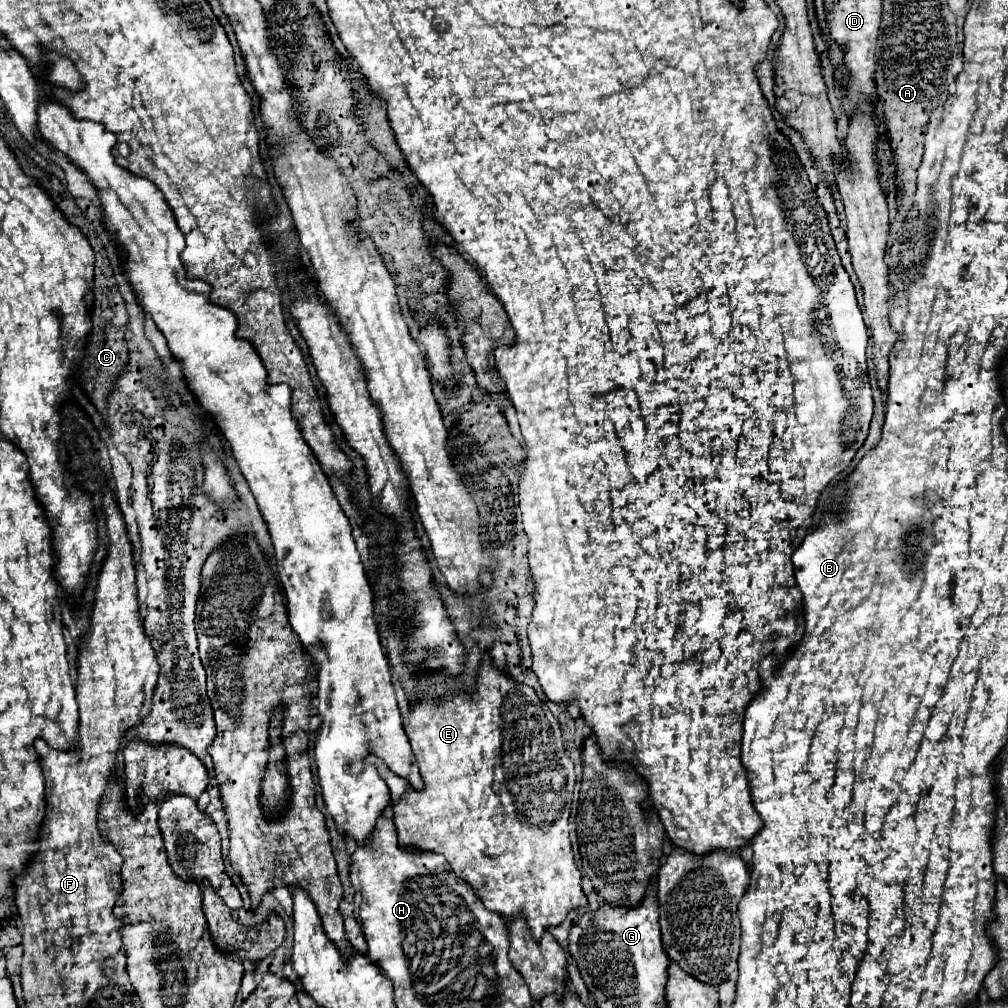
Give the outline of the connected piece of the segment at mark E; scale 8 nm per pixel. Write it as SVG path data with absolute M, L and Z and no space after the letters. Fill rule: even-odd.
M484 654L480 676L478 676L478 688L472 694L458 694L458 696L452 696L452 698L448 698L444 702L432 700L432 698L420 700L420 704L416 708L410 708L410 712L404 716L404 726L406 726L406 734L408 734L410 744L412 744L412 752L414 752L414 756L418 760L420 774L424 778L424 790L422 792L412 790L412 786L404 778L396 776L380 758L368 756L368 760L376 766L378 774L384 778L384 782L390 788L394 824L396 824L400 846L414 848L418 852L440 852L450 862L452 872L456 876L460 876L462 880L466 880L474 888L474 892L478 892L476 896L480 896L480 900L484 902L484 906L488 910L498 912L498 914L508 916L508 918L524 916L526 922L528 922L528 930L530 930L530 934L532 934L532 938L536 942L542 940L542 934L548 928L560 926L570 910L580 908L580 906L588 906L588 900L586 900L586 896L582 892L582 886L580 886L582 874L574 864L574 854L572 854L572 846L570 846L570 838L568 838L568 818L570 818L570 808L572 808L572 792L574 792L574 784L576 784L574 764L566 756L566 748L564 748L564 742L562 742L562 732L560 732L560 726L558 726L554 714L534 694L532 688L522 686L516 680L512 680L510 676L502 674L498 668L492 666L492 660L486 658L486 654Z

